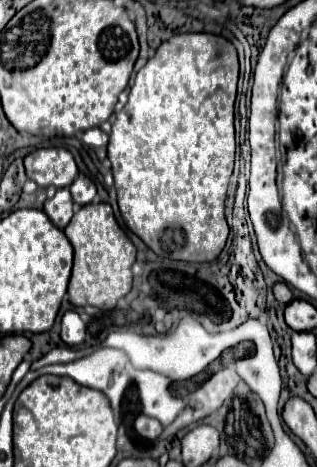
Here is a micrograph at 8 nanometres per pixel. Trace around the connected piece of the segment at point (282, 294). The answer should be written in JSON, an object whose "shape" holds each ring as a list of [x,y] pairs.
{"shape":[[[277,283],[277,285],[273,287],[273,295],[275,295],[275,299],[277,299],[281,305],[287,305],[289,301],[293,301],[291,289],[289,289],[285,283]]]}

